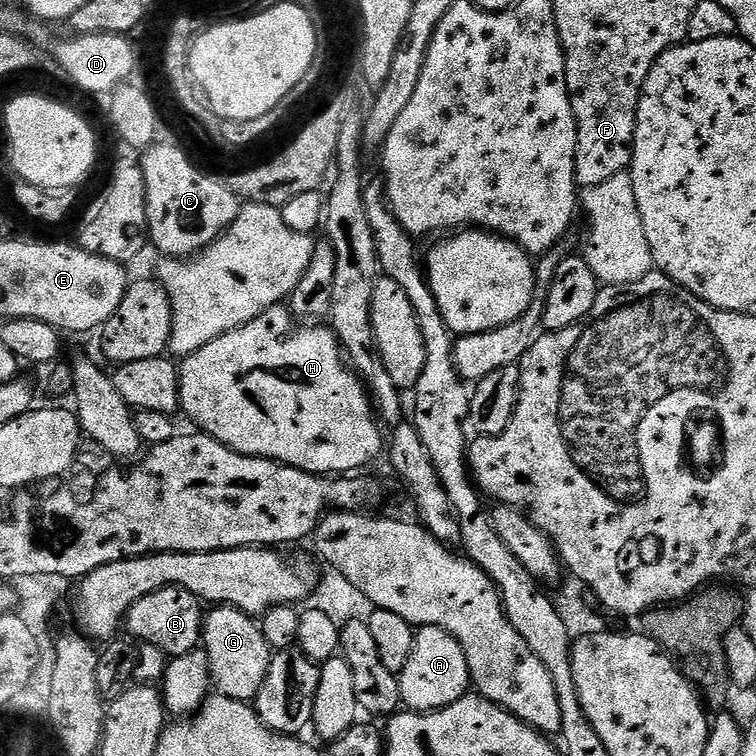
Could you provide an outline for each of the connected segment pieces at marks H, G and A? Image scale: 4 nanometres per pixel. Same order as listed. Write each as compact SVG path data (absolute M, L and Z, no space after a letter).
M277 306L258 314L241 328L222 334L214 342L202 346L194 354L183 357L179 365L180 374L180 406L183 415L188 415L197 424L199 431L205 436L213 436L228 448L241 452L244 456L261 456L267 460L276 460L280 464L288 464L303 472L312 472L315 476L332 476L333 474L352 474L364 470L371 460L376 460L386 448L386 432L380 429L381 421L374 411L373 397L366 391L365 381L350 367L341 349L340 340L328 326L300 326L297 332L288 336L288 327L294 324L294 317L287 307Z
M216 606L205 615L202 647L208 653L212 683L222 696L245 702L255 701L260 687L266 682L274 650L266 642L259 623L237 608Z
M423 626L414 638L414 650L410 650L410 658L406 658L406 666L399 672L400 698L405 709L414 712L437 712L439 708L450 706L469 695L470 677L468 663L462 646L446 630L438 626Z

